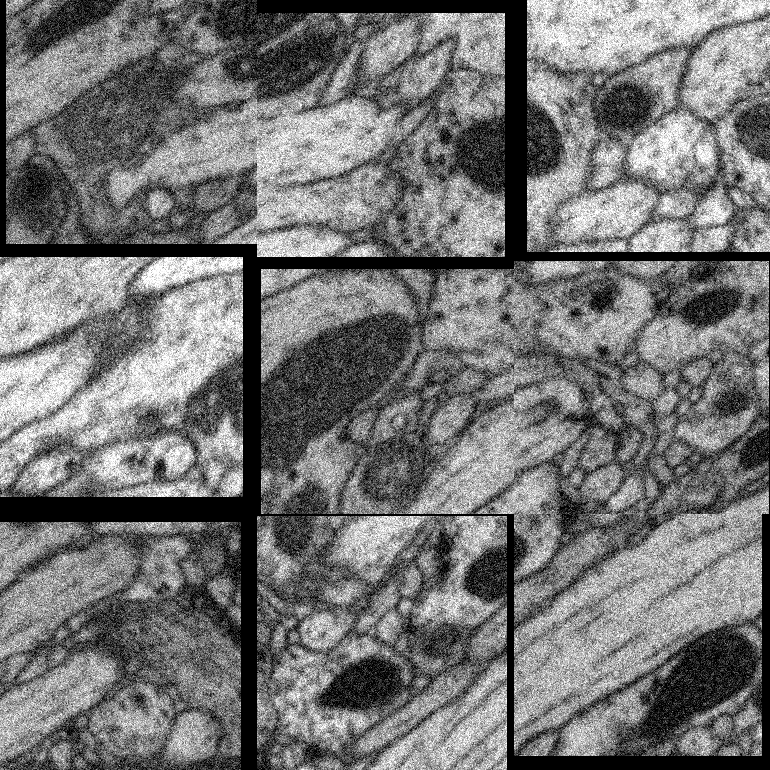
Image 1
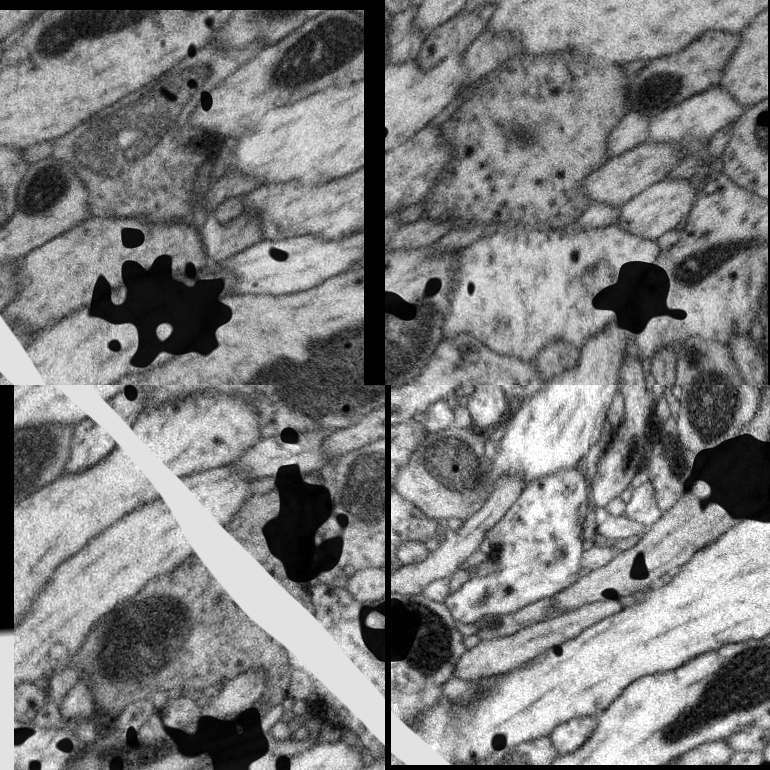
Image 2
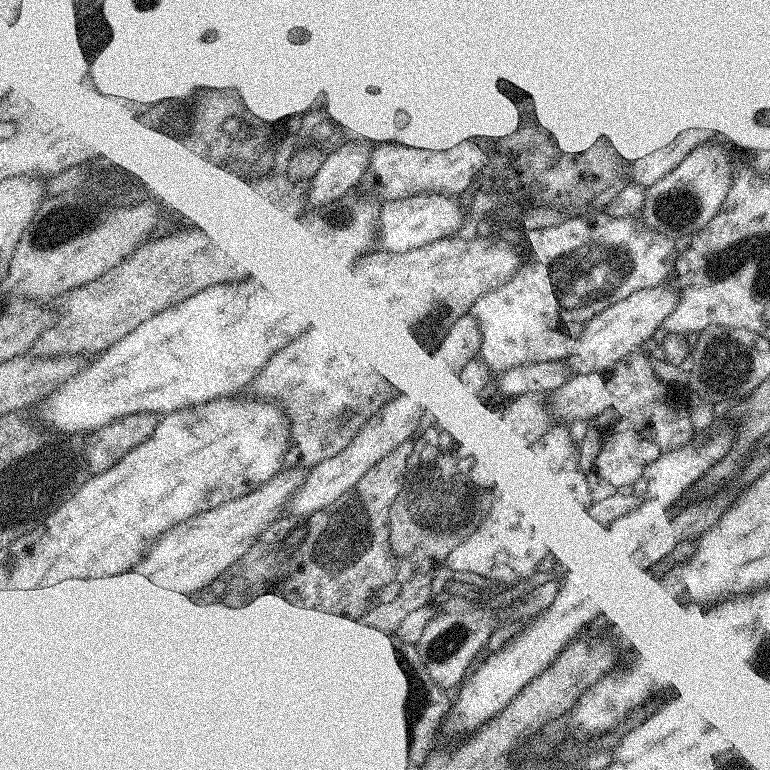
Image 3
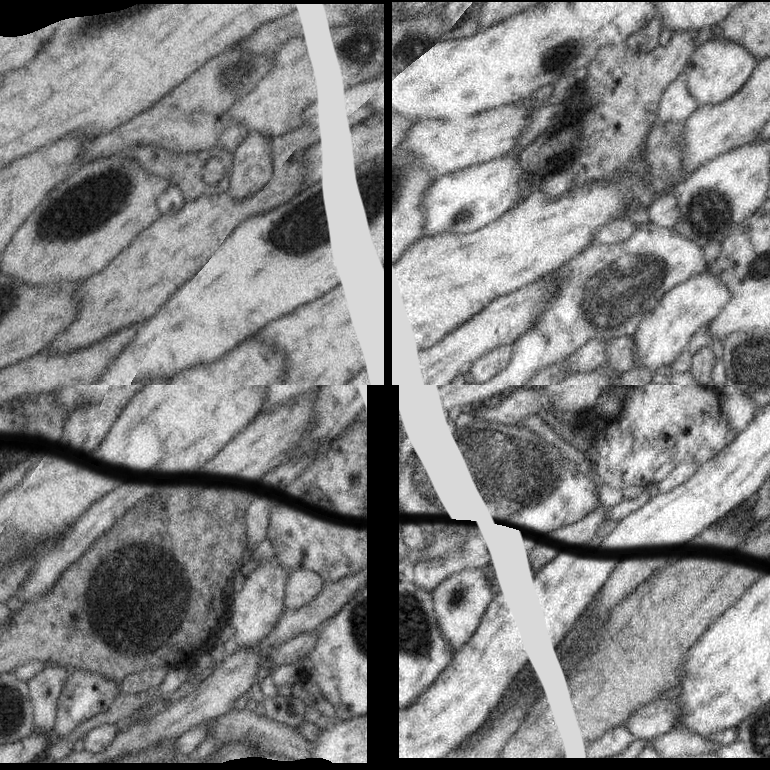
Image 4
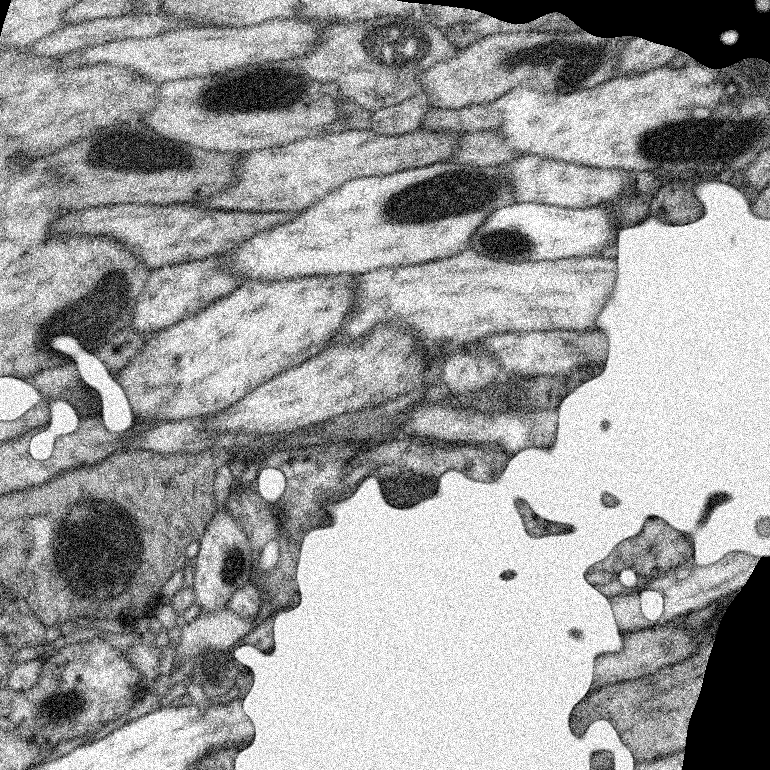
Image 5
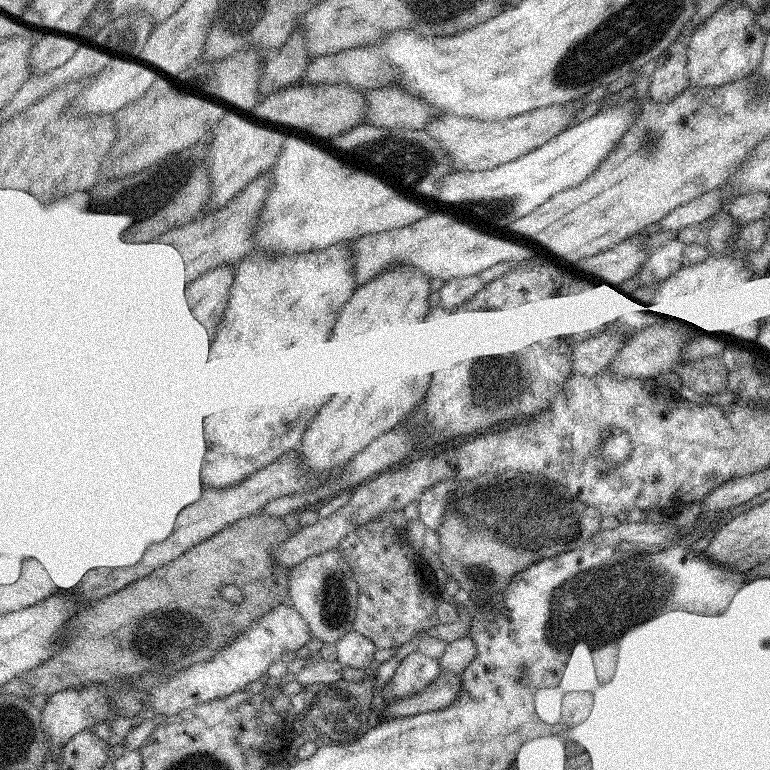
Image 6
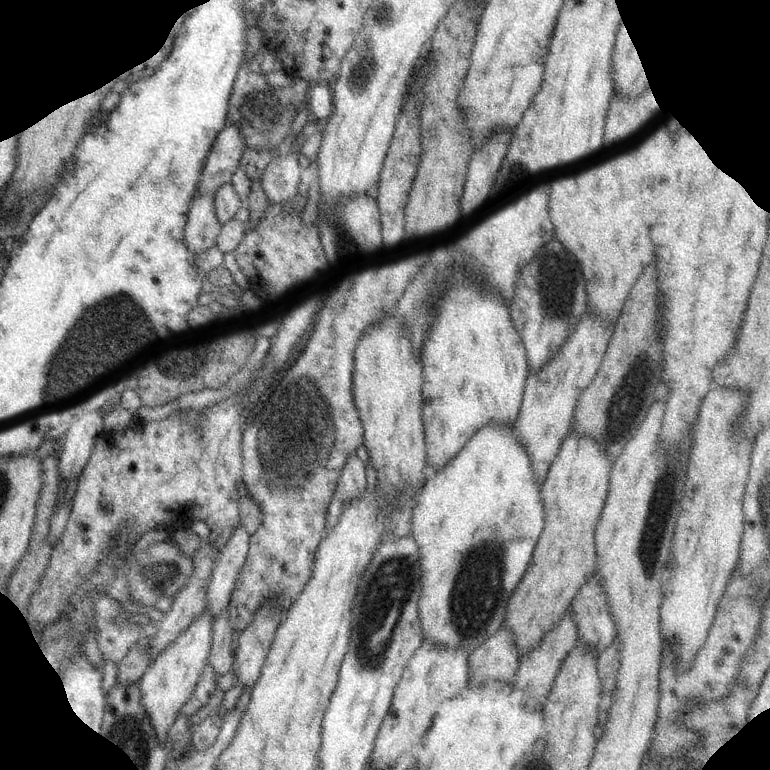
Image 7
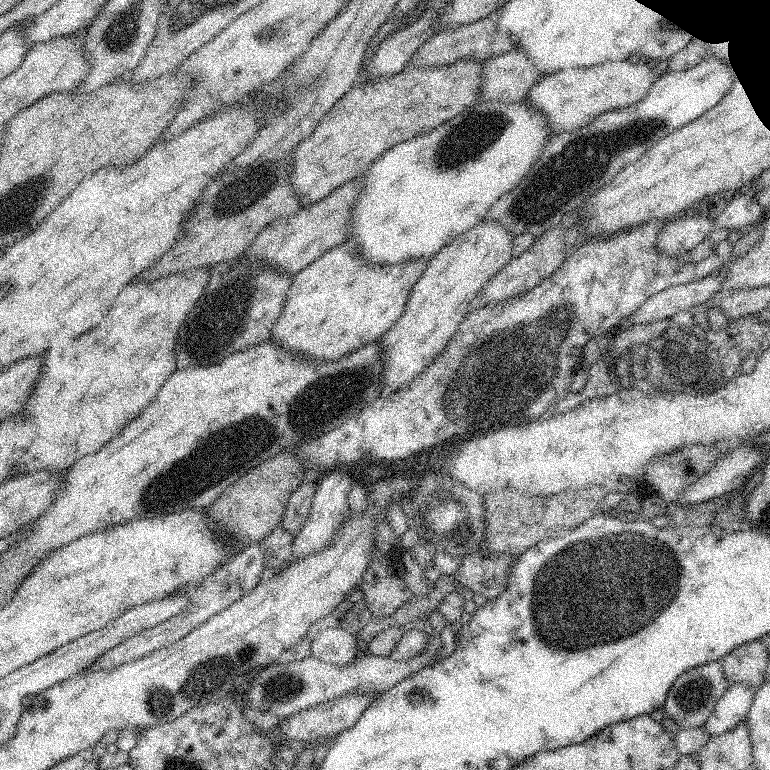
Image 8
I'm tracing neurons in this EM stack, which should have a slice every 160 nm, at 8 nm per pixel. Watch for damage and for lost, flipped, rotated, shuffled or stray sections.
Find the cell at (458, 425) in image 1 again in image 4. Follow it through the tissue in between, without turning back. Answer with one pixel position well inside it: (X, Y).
(483, 369)

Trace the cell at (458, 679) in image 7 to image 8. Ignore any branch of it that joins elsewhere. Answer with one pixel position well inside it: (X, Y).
(571, 98)

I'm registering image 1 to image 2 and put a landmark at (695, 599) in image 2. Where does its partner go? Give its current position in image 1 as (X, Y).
(675, 578)

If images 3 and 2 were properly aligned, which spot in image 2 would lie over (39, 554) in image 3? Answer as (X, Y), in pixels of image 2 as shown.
(35, 529)

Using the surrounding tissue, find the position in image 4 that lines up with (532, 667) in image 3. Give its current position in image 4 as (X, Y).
(576, 594)

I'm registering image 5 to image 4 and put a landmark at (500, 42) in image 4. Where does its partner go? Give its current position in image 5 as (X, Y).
(586, 112)

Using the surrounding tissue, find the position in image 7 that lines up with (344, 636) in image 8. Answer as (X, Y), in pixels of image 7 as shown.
(279, 190)

